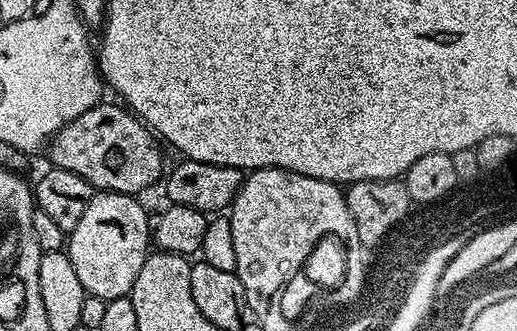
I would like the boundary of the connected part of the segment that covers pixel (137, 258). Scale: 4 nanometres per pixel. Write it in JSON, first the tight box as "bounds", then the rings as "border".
{"bounds":[68,192,152,300],"border":[[[98,192],[87,200],[84,215],[80,222],[76,222],[76,230],[68,233],[68,255],[80,278],[80,286],[84,286],[87,294],[105,300],[129,296],[136,282],[136,274],[140,274],[140,266],[144,266],[152,244],[152,220],[146,217],[140,201],[141,199],[119,192]]]}

